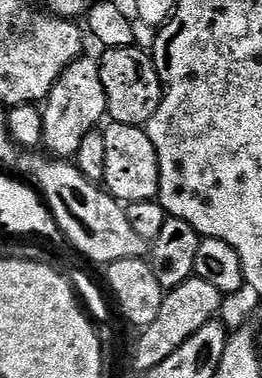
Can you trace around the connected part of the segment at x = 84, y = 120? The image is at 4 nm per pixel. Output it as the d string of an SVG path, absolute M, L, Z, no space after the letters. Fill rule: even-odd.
M80 57L74 59L61 73L47 95L43 111L43 141L46 154L57 159L70 160L78 156L81 143L102 119L108 118L105 85L101 79L100 60Z

